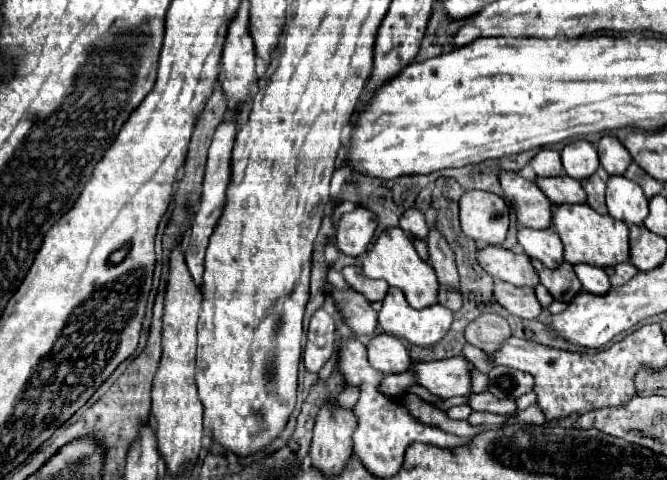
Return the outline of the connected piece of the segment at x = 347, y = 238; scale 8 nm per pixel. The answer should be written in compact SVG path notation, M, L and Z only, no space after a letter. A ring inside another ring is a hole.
M357 205L351 213L343 213L335 225L335 245L345 255L361 255L373 239L377 229L377 215L367 207Z

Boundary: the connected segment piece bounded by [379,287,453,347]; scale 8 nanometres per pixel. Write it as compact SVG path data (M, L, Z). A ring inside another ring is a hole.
M395 287L389 289L387 297L383 299L383 309L379 311L379 325L383 327L385 333L401 337L407 343L413 343L413 345L419 345L419 347L429 347L429 345L439 343L449 333L451 323L453 323L453 313L447 311L443 305L433 305L433 307L427 307L427 309L421 309L421 311L411 309L405 295Z

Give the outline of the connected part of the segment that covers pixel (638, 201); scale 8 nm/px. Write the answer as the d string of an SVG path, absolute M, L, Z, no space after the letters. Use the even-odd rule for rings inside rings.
M613 175L607 181L607 209L613 219L627 225L641 225L649 211L643 189L623 175Z

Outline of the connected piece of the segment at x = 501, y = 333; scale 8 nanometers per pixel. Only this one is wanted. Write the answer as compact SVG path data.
M479 315L465 327L467 343L483 349L487 355L495 355L503 341L511 337L511 327L505 317L499 315Z

